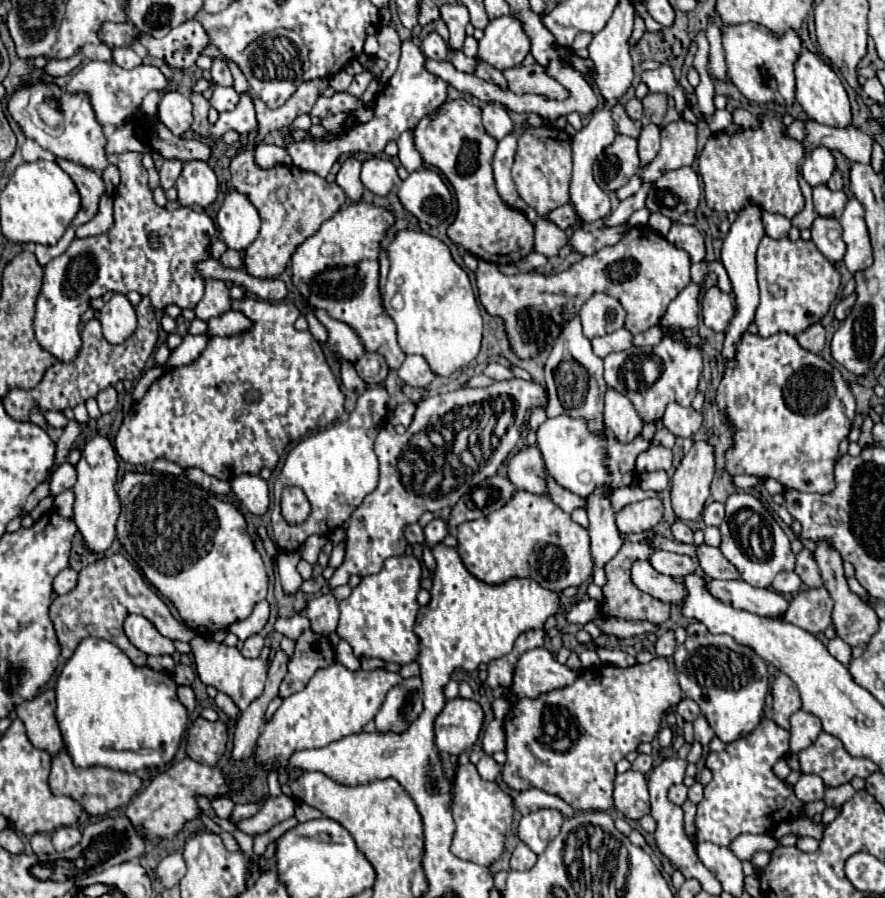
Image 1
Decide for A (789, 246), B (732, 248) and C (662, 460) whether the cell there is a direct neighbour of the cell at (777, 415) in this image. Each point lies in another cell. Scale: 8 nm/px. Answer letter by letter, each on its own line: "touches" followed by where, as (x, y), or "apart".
A: touches (775, 333)
B: touches (737, 349)
C: apart

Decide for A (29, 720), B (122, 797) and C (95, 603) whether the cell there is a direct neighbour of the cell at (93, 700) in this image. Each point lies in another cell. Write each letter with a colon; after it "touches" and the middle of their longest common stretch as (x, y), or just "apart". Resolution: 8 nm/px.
A: touches (57, 719)
B: touches (97, 764)
C: touches (99, 638)

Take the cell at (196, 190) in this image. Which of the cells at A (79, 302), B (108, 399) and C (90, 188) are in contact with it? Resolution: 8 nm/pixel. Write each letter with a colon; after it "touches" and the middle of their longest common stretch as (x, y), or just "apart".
A: touches (194, 206)
B: apart
C: apart

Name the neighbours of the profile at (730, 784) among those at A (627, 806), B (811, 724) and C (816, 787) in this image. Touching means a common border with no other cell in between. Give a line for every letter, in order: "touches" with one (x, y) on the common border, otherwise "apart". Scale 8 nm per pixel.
A: apart
B: touches (789, 740)
C: touches (798, 796)

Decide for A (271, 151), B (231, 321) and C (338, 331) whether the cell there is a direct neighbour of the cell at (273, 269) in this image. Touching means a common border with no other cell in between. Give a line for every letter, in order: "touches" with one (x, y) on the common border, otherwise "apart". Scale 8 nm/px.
A: touches (262, 166)
B: apart
C: apart

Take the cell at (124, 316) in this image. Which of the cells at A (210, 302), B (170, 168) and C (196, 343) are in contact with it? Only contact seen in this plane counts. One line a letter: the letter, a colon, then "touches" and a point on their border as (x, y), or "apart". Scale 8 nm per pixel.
A: apart
B: apart
C: apart

